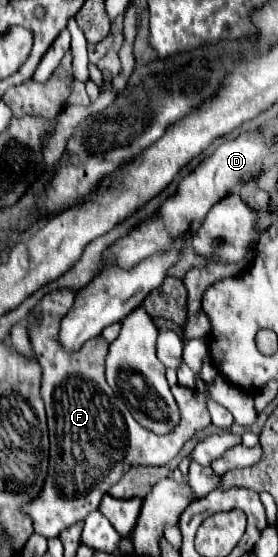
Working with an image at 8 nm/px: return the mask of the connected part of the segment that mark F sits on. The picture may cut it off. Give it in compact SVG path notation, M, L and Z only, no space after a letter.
M72 290L48 292L32 310L34 314L42 314L40 324L32 324L28 328L34 354L42 366L42 398L46 402L50 428L50 468L44 492L24 510L34 522L34 532L46 538L54 538L72 524L86 520L86 516L100 506L102 496L128 472L132 464L168 464L198 430L204 430L210 424L208 399L225 406L246 428L252 426L258 418L258 412L254 410L254 400L246 392L236 390L224 376L216 376L216 382L208 386L206 394L200 394L198 390L180 384L171 387L180 408L180 422L172 432L158 436L142 428L130 416L130 410L122 404L122 400L114 396L112 388L104 378L104 358L108 352L108 342L102 336L86 342L74 354L62 352L60 344L56 344L56 326L60 324L60 310L70 310L72 304Z

